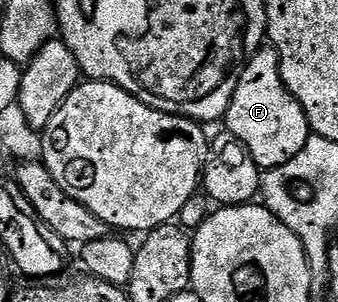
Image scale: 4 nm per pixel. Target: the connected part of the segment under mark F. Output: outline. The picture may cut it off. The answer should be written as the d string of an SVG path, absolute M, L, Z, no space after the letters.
M261 47L250 63L246 63L242 79L238 79L238 87L230 99L227 121L227 132L233 133L249 148L254 163L261 171L290 163L290 159L294 159L294 155L306 147L310 136L308 120L292 92L284 86L278 50Z

